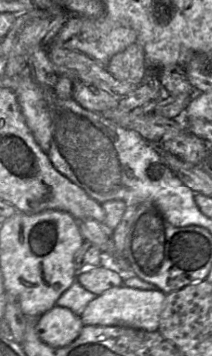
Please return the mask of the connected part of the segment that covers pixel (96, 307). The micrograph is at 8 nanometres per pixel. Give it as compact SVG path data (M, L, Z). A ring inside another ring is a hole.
M126 285L108 289L87 304L80 315L84 326L124 326L157 331L166 294L158 289L142 290Z

